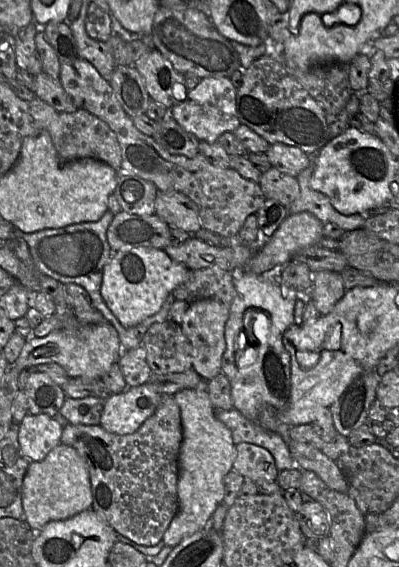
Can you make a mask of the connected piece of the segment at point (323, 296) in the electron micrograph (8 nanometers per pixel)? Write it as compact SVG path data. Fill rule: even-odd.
M320 270L313 272L312 278L312 301L321 315L327 314L346 292L341 273Z

